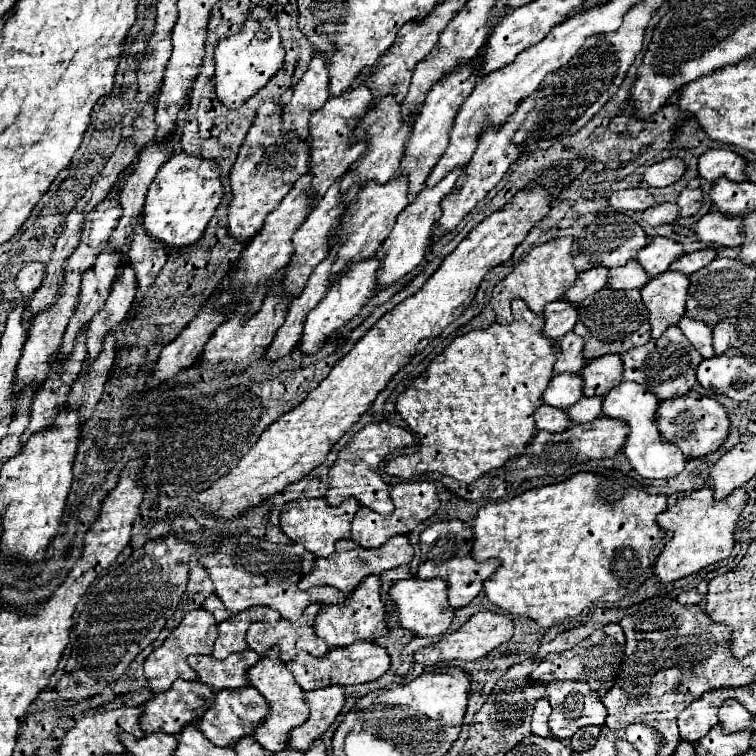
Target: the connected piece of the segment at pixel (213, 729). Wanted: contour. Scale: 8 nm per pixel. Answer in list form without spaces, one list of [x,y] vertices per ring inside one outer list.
[[[251,685],[239,687],[239,689],[221,689],[221,691],[217,691],[217,697],[213,699],[211,707],[203,713],[203,717],[193,721],[191,725],[197,727],[213,745],[231,747],[237,739],[253,733],[253,727],[257,727],[257,723],[261,723],[265,719],[267,709],[269,707],[267,707],[263,695],[259,695],[257,689],[253,689]]]

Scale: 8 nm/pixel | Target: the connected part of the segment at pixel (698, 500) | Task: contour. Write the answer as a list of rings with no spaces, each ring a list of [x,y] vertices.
[[[701,487],[691,495],[685,495],[683,499],[679,499],[679,503],[673,505],[671,509],[659,513],[657,523],[661,525],[661,529],[665,529],[667,533],[673,533],[673,537],[665,543],[661,555],[655,559],[655,565],[653,565],[659,581],[665,581],[665,583],[677,581],[685,575],[697,573],[707,565],[713,565],[729,557],[735,543],[733,529],[745,503],[747,503],[747,495],[743,489],[737,489],[729,497],[715,501],[713,491],[709,487]]]

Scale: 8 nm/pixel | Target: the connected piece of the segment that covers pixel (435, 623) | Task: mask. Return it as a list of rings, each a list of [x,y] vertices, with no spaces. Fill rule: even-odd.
[[[407,579],[397,581],[389,589],[389,599],[395,605],[399,627],[413,631],[413,635],[441,635],[449,629],[453,619],[453,609],[449,611],[447,603],[447,583],[443,579],[431,579],[431,581],[419,581],[419,579]]]

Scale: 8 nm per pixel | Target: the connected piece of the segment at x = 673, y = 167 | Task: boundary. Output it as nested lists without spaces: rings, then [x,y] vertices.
[[[665,159],[645,169],[643,183],[647,187],[669,187],[685,173],[685,163],[681,159]]]

